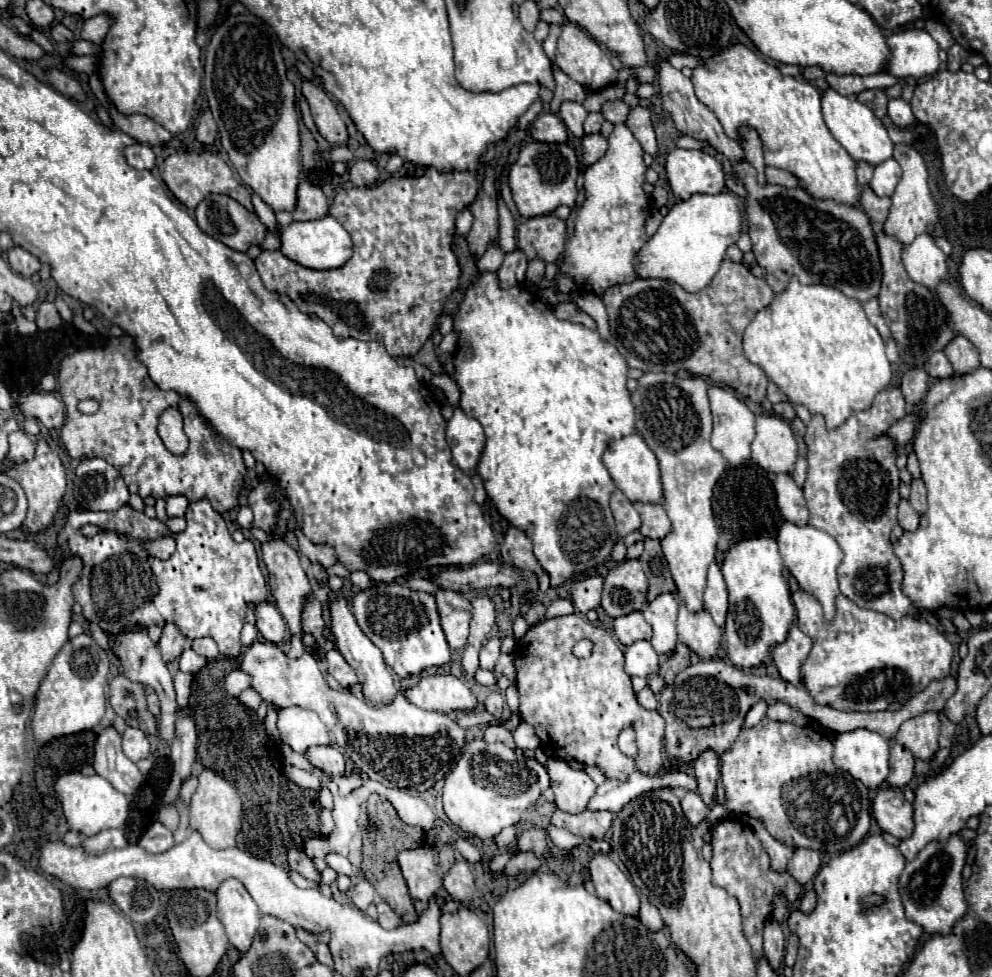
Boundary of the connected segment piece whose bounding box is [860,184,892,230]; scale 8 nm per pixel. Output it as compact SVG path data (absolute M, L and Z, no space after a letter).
M868 184L864 186L860 206L864 208L866 216L872 220L874 230L876 230L876 226L880 226L880 224L886 220L888 210L890 210L890 204L892 204L892 200L890 200L890 198L880 198L880 196L876 196L876 194L872 192L872 188L870 188Z

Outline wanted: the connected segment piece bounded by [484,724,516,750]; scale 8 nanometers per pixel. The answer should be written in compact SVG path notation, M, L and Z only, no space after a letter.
M492 724L492 726L486 728L486 732L484 732L484 740L486 740L486 742L502 742L504 746L508 746L508 748L512 748L512 750L516 748L512 734L510 734L506 728L498 726L498 724Z

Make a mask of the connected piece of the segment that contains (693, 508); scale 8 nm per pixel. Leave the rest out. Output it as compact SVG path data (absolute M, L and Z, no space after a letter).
M650 372L638 380L632 402L636 406L636 428L660 462L664 510L672 522L672 532L662 538L662 552L668 560L680 600L690 612L702 612L706 570L714 560L718 542L718 528L712 514L712 490L726 470L726 460L710 446L712 412L708 382L702 376L680 380L674 374Z

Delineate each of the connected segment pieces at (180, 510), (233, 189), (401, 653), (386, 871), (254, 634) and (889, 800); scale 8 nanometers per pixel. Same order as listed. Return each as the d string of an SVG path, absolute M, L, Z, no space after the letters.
M170 496L168 498L168 504L166 504L166 512L168 516L184 516L188 508L188 498L186 496Z
M176 152L172 156L168 156L160 168L162 180L166 182L166 186L170 188L170 192L186 206L186 208L196 208L208 194L226 194L232 196L234 200L238 200L240 204L244 204L248 210L252 210L252 202L250 202L250 190L246 186L242 186L234 176L230 166L218 158L216 154L210 152Z
M398 582L372 584L372 588L354 596L354 616L362 632L382 650L386 664L400 678L450 662L450 646L440 626L434 596L426 592L414 592Z
M372 794L366 802L366 808L364 808L368 820L372 822L372 826L376 828L374 832L366 828L364 832L364 838L362 838L362 872L366 876L366 880L376 888L378 896L400 916L402 924L412 924L416 922L416 910L414 910L414 904L412 904L412 898L408 894L408 886L406 886L406 880L400 872L400 866L398 866L398 852L402 850L410 850L410 848L418 848L424 844L424 832L420 828L414 828L414 826L408 826L404 824L394 806L380 798L378 794Z
M244 624L242 632L240 632L240 642L242 642L242 646L250 646L256 638L258 638L258 630L256 630L256 626L252 626L252 624Z
M886 786L884 790L880 790L872 804L872 810L882 832L888 832L898 840L904 840L912 834L914 808L910 802L906 802L902 788Z

